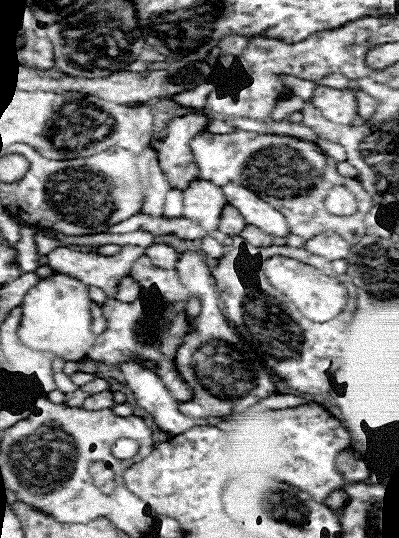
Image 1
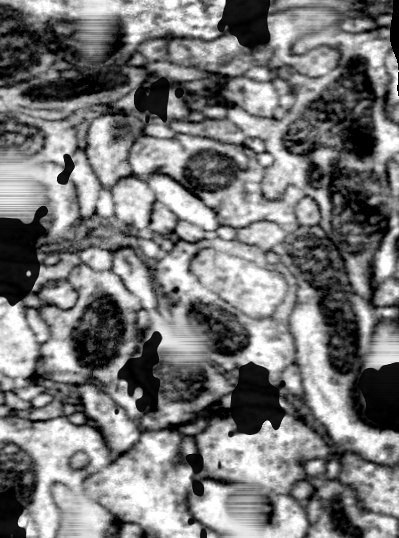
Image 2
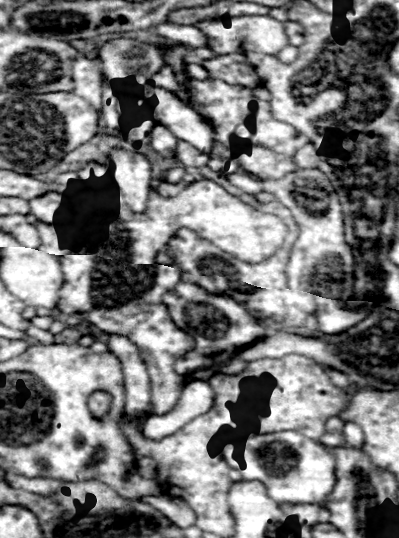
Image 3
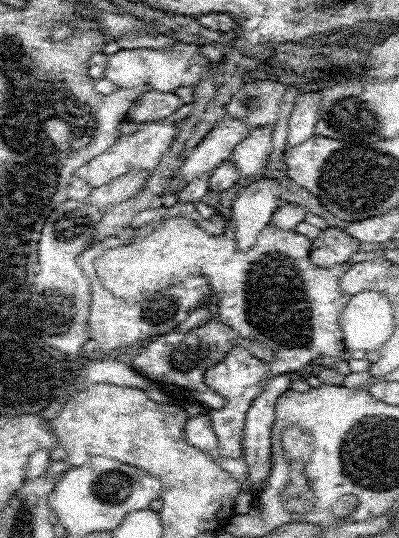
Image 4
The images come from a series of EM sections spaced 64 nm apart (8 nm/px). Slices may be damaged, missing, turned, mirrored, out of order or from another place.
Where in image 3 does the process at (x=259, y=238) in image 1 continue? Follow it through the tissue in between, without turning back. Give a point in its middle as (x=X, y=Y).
(x=190, y=156)

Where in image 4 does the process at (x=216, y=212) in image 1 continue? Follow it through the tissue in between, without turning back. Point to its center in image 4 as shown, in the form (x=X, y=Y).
(x=252, y=155)

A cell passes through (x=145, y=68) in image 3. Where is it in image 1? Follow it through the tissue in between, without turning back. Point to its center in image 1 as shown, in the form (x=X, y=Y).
(x=175, y=160)

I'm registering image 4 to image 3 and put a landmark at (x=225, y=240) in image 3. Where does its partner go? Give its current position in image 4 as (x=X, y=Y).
(x=153, y=276)

